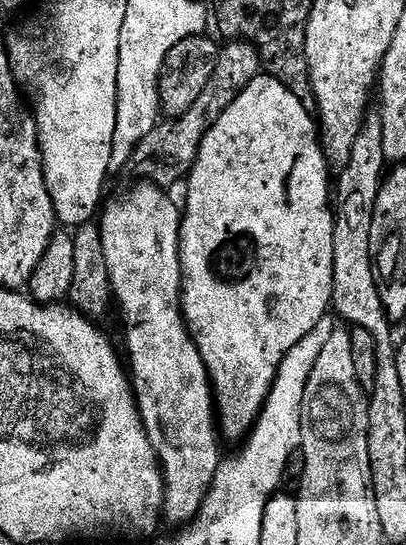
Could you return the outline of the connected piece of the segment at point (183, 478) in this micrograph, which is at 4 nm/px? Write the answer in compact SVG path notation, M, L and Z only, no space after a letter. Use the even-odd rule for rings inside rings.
M138 189L131 197L126 197L123 201L114 201L110 206L105 206L104 212L100 217L100 228L103 239L103 246L107 251L113 250L115 245L118 250L109 254L109 263L113 268L110 271L110 283L113 286L113 296L120 304L126 305L122 309L122 317L126 320L126 349L130 352L130 365L128 361L128 369L132 374L132 388L134 390L134 400L138 407L138 413L142 417L142 422L146 428L146 434L152 447L154 454L158 457L158 463L162 471L162 511L161 516L166 517L172 524L177 527L185 526L187 523L193 522L197 517L202 504L206 502L208 491L214 487L214 476L220 464L220 456L218 457L218 441L220 442L220 429L216 424L216 406L212 398L212 386L210 376L206 374L206 364L200 355L200 351L194 346L194 341L190 337L190 330L186 327L186 318L182 315L182 307L180 304L180 282L182 280L182 262L178 259L178 232L180 229L180 209L173 205L164 194L158 189ZM154 209L154 217L158 221L162 221L166 217L166 229L162 225L158 225L155 229L146 229L150 225L150 212Z

